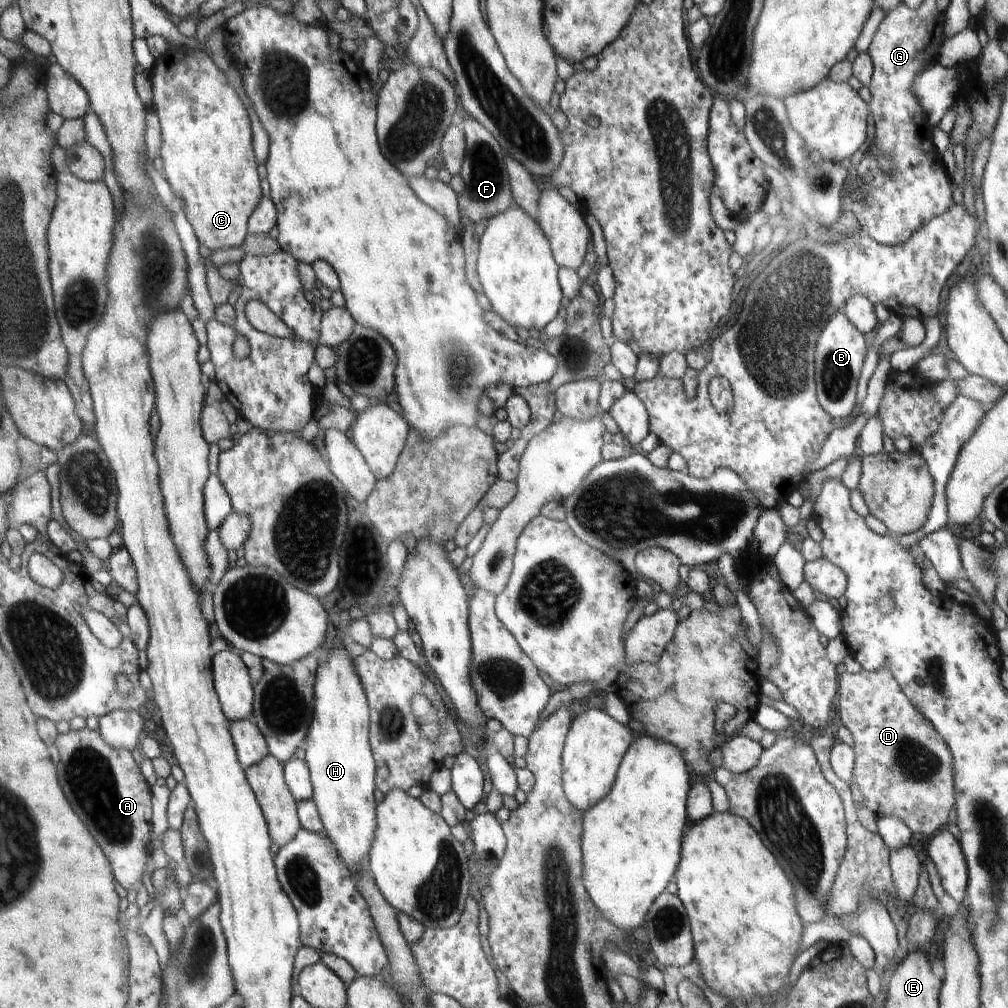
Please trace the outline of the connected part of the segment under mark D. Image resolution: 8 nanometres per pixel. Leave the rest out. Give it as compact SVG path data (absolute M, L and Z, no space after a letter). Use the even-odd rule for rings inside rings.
M860 669L849 673L843 670L840 675L839 695L837 696L838 716L841 724L846 726L854 736L853 751L855 767L852 783L862 792L862 802L870 812L879 816L898 817L914 833L931 836L932 832L940 830L948 822L948 812L954 806L955 771L951 749L939 735L935 725L931 723L908 700L907 695L900 688L897 681L888 669L876 672Z

